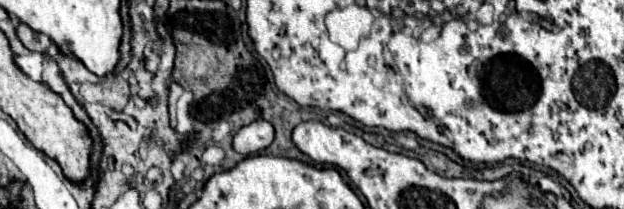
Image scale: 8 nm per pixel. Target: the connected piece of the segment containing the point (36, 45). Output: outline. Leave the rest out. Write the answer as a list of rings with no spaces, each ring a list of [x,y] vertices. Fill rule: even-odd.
[[[18,23],[16,25],[16,35],[30,51],[38,51],[40,53],[40,51],[46,51],[46,49],[52,49],[52,41],[44,33],[32,31],[26,23]]]

